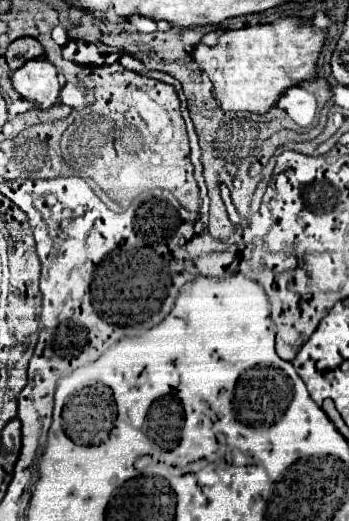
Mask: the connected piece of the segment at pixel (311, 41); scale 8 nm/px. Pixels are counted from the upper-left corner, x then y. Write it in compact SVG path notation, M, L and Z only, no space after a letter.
M280 18L272 24L224 30L216 46L206 46L200 42L194 46L190 56L200 70L210 76L222 110L264 114L276 104L284 90L316 76L316 60L322 44L324 32L314 30L306 20Z

